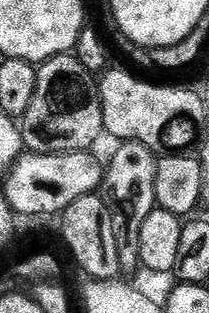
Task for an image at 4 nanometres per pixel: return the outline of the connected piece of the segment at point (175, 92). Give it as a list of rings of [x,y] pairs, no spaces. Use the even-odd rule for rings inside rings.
[[[112,68],[106,69],[100,75],[99,82],[105,121],[104,133],[114,134],[117,140],[142,142],[154,152],[165,152],[165,138],[169,138],[169,130],[177,126],[177,114],[181,114],[181,110],[177,110],[177,98],[181,98],[186,87],[181,84],[156,86],[155,83],[144,82],[125,70]]]

